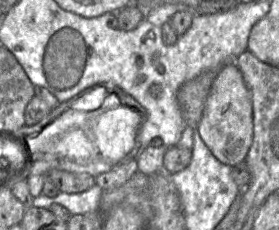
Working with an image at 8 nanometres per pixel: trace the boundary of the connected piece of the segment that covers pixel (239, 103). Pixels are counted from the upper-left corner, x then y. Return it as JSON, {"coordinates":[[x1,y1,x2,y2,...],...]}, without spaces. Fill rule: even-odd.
{"coordinates":[[228,63,218,71,196,130,221,163,234,167,245,160,253,139,252,97,241,71,234,63]]}

